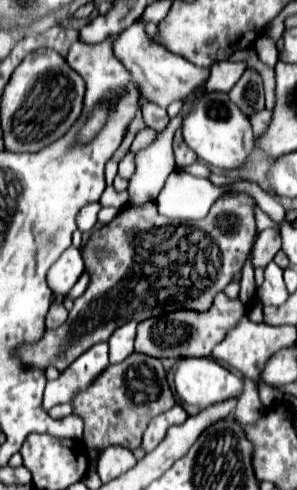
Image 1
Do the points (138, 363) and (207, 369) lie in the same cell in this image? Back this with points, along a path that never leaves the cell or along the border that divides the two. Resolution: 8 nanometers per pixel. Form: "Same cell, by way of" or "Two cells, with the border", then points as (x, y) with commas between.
Two cells, with the border (167, 371), (167, 380), (170, 384), (170, 388), (175, 396), (175, 400), (177, 403)

